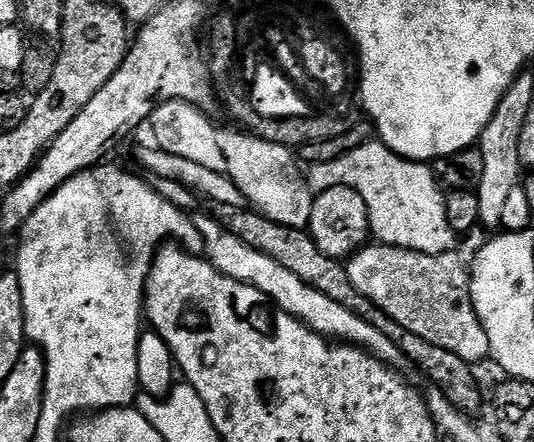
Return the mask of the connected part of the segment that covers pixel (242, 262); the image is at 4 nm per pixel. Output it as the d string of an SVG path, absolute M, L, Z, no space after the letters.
M196 215L193 221L199 233L203 235L205 254L220 273L262 291L277 308L296 316L316 333L330 339L345 339L349 344L367 350L380 361L395 368L400 369L407 364L401 349L391 343L390 339L386 338L386 335L383 335L382 331L379 331L372 323L367 323L349 308L334 302L334 299L322 294L312 285L304 283L298 275L282 267L272 256L242 243L233 233L229 233L217 218Z

